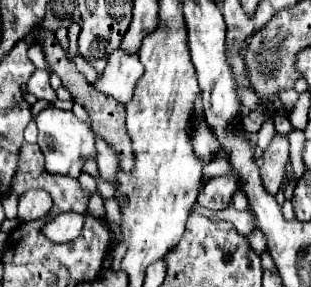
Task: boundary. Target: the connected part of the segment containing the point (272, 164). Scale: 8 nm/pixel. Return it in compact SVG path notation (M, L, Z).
M277 133L273 137L271 145L263 151L263 157L259 163L261 181L269 195L275 195L279 191L287 161L289 161L289 139L287 139L287 135Z

